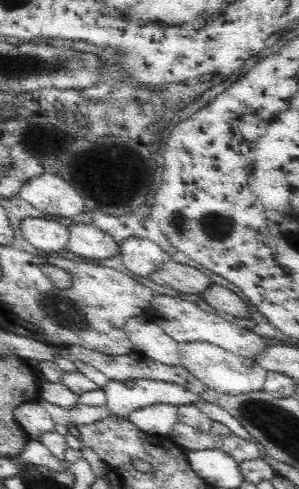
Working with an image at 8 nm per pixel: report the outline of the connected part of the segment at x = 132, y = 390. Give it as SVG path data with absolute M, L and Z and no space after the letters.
M135 379L126 381L109 381L105 387L106 408L108 408L109 417L128 419L132 412L135 412L141 407L149 405L176 404L184 405L190 404L192 401L198 400L198 395L184 389L181 385L172 382L157 382L149 379Z

